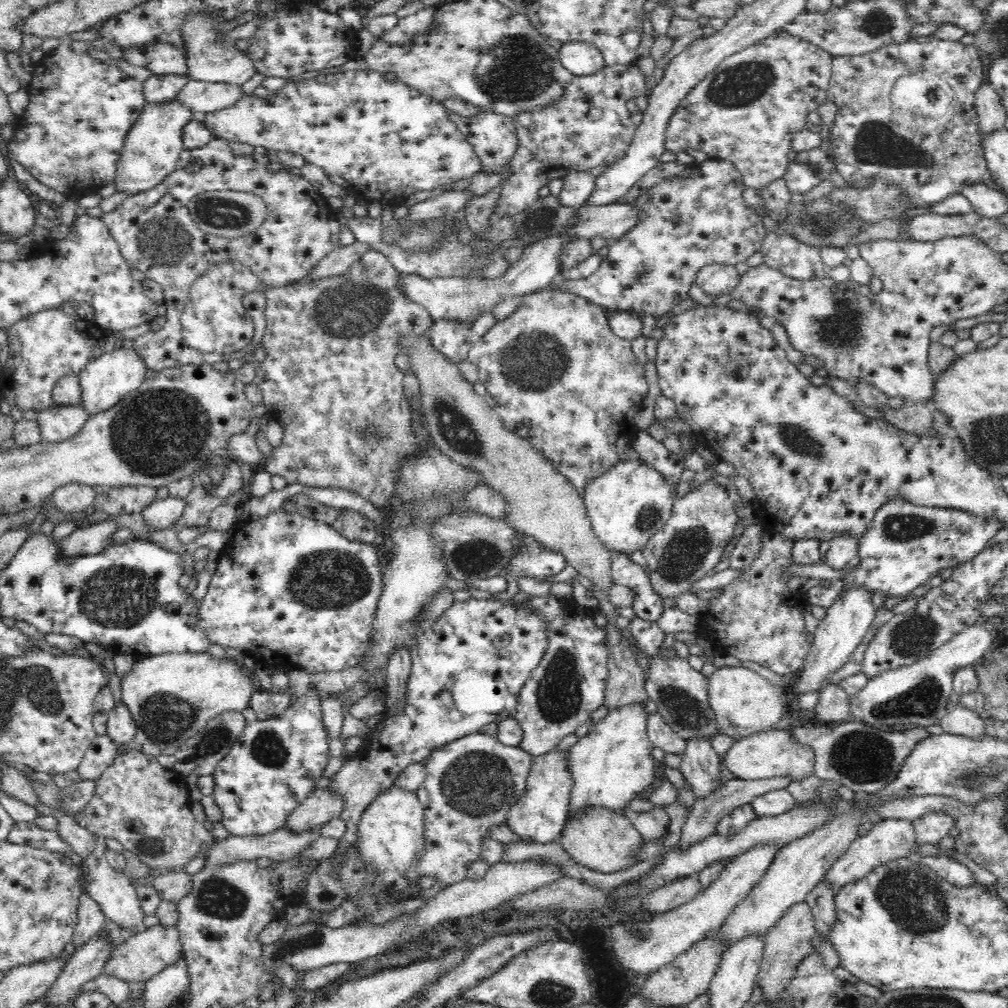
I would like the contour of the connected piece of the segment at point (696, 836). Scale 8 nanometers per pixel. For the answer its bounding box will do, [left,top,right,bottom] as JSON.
[673,774,797,853]

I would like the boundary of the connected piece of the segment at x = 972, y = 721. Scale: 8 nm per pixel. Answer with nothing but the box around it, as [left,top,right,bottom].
[940,701,987,740]

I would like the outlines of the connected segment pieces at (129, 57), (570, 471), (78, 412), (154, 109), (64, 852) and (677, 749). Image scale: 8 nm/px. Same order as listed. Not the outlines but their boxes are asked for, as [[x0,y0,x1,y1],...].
[[125,44,189,76],[467,280,648,495],[36,404,88,444],[112,99,191,196],[7,821,75,858],[644,713,687,754]]

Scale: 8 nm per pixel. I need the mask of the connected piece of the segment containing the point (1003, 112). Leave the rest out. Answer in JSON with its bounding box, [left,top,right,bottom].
[974,80,1007,135]

